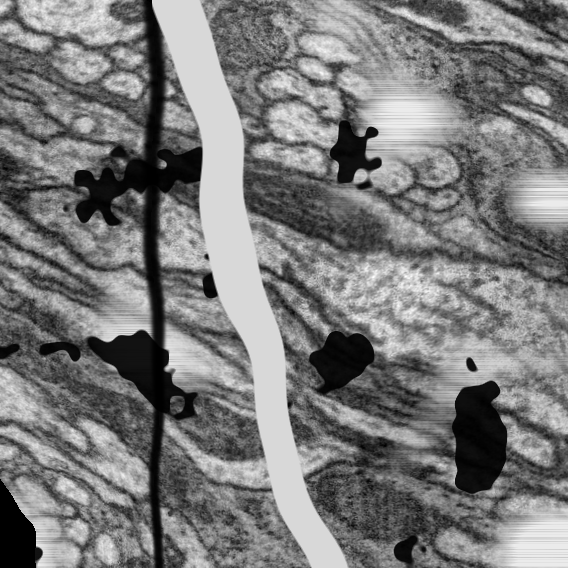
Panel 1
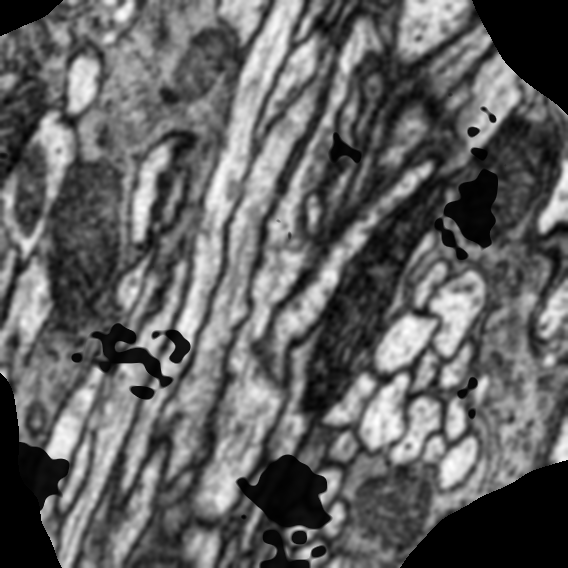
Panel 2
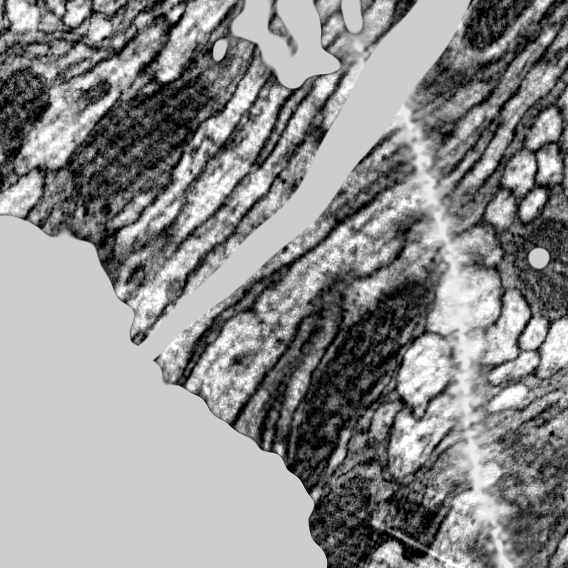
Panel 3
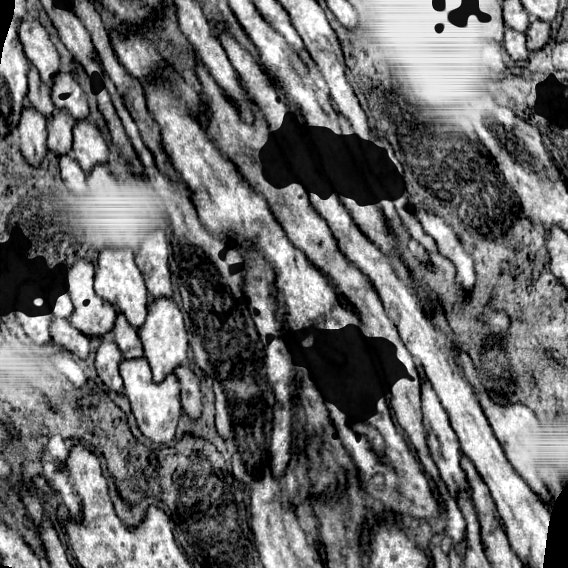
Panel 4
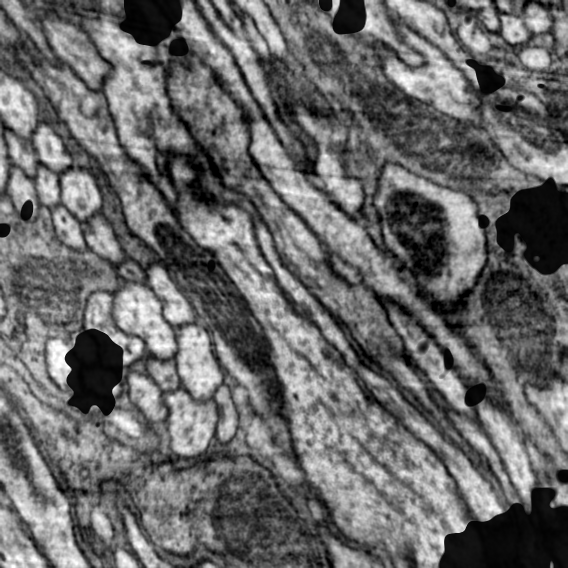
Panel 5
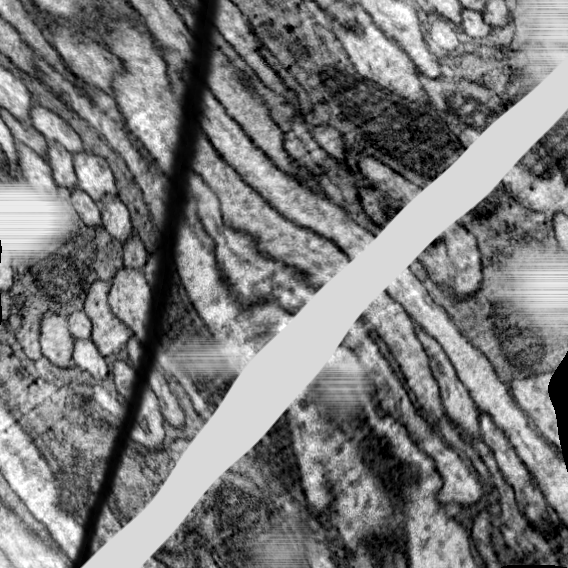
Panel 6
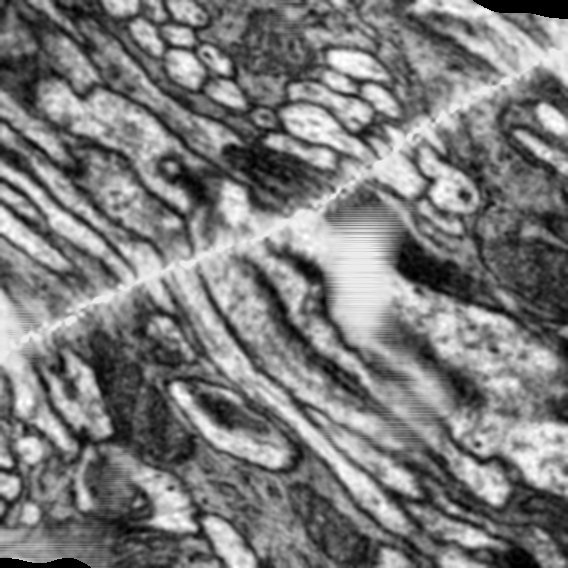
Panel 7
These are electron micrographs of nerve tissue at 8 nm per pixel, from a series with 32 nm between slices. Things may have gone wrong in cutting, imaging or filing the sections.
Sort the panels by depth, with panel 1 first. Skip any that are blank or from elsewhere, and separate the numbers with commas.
1, 5, 7, 6, 2, 4, 3

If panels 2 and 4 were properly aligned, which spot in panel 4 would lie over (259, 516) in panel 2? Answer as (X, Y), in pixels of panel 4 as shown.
(122, 118)

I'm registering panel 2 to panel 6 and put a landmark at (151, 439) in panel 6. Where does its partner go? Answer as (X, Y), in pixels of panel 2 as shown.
(478, 276)

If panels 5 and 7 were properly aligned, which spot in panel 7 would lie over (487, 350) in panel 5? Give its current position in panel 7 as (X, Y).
(356, 508)

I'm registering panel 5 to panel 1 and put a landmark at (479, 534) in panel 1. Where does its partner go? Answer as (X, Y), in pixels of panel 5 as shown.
(564, 445)

